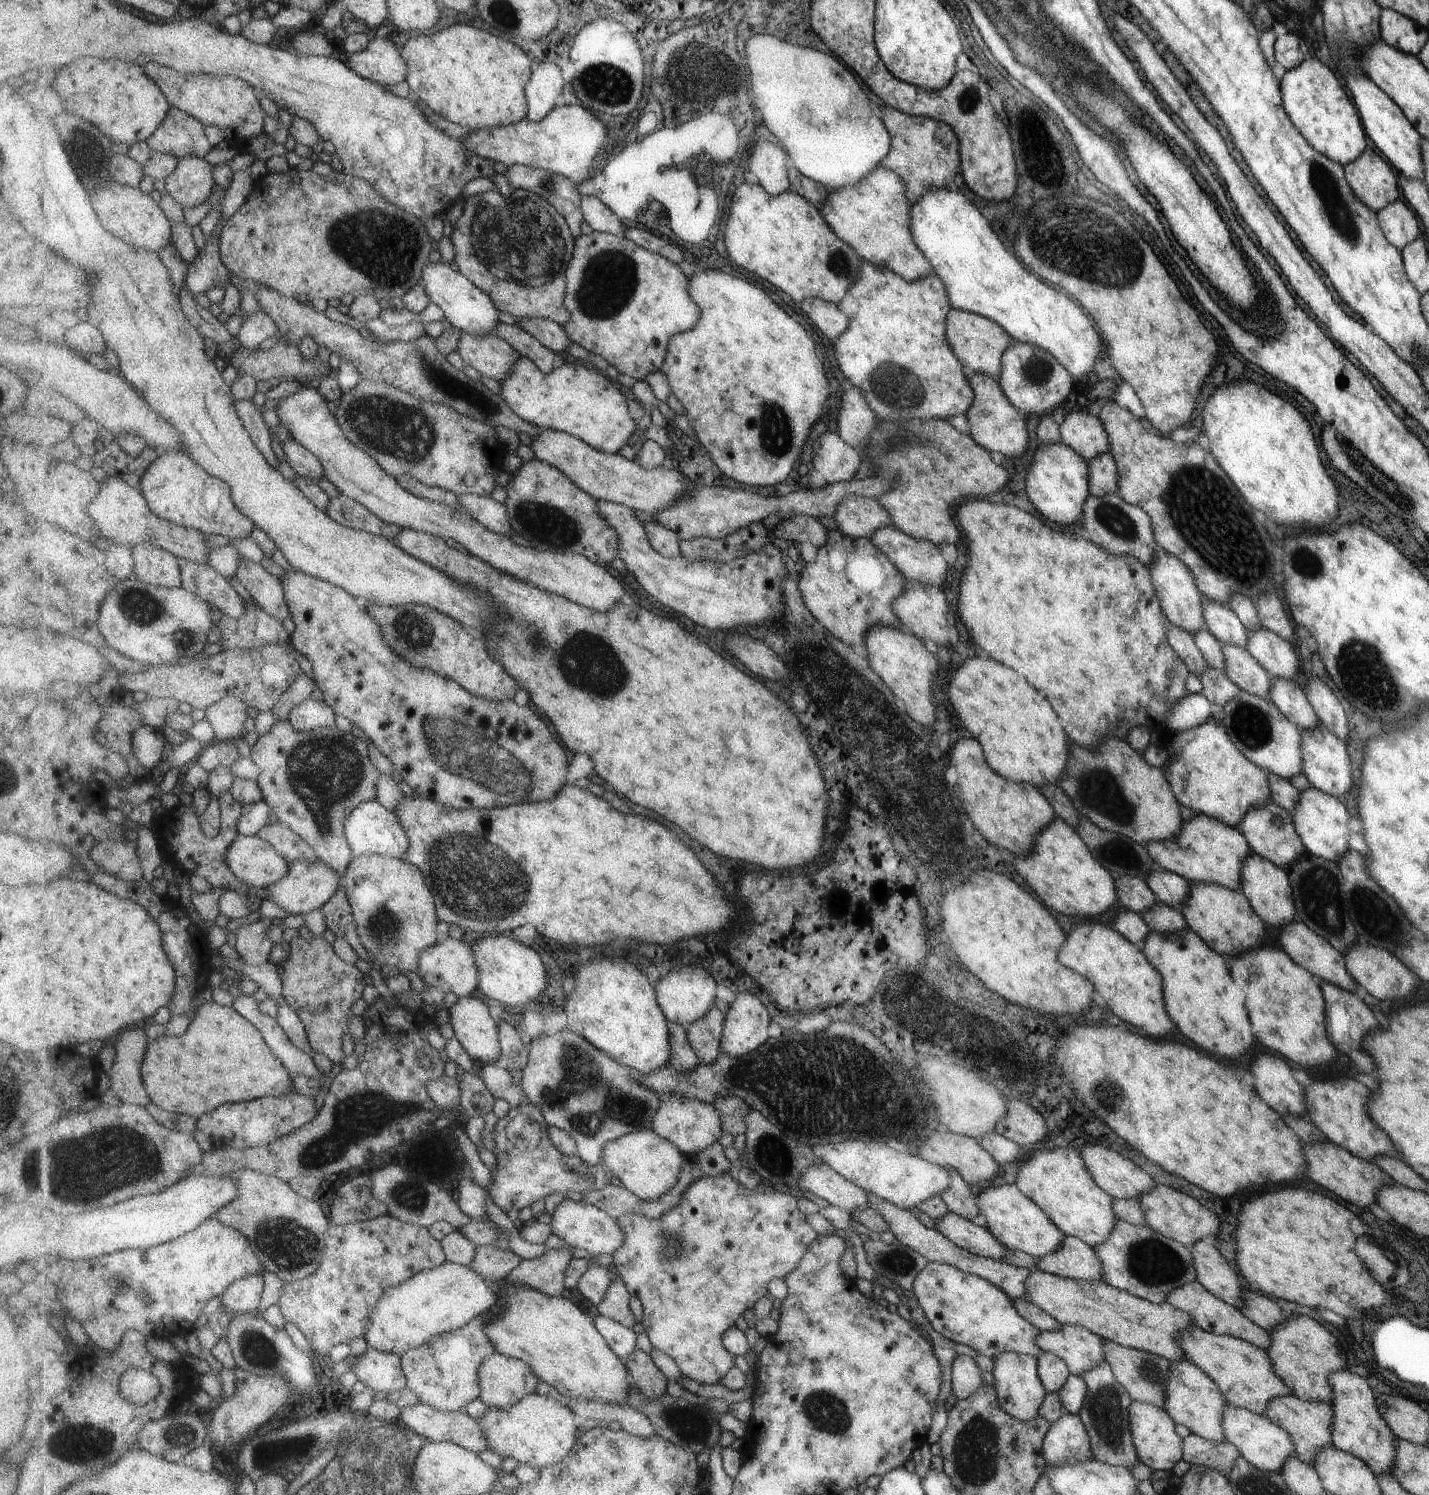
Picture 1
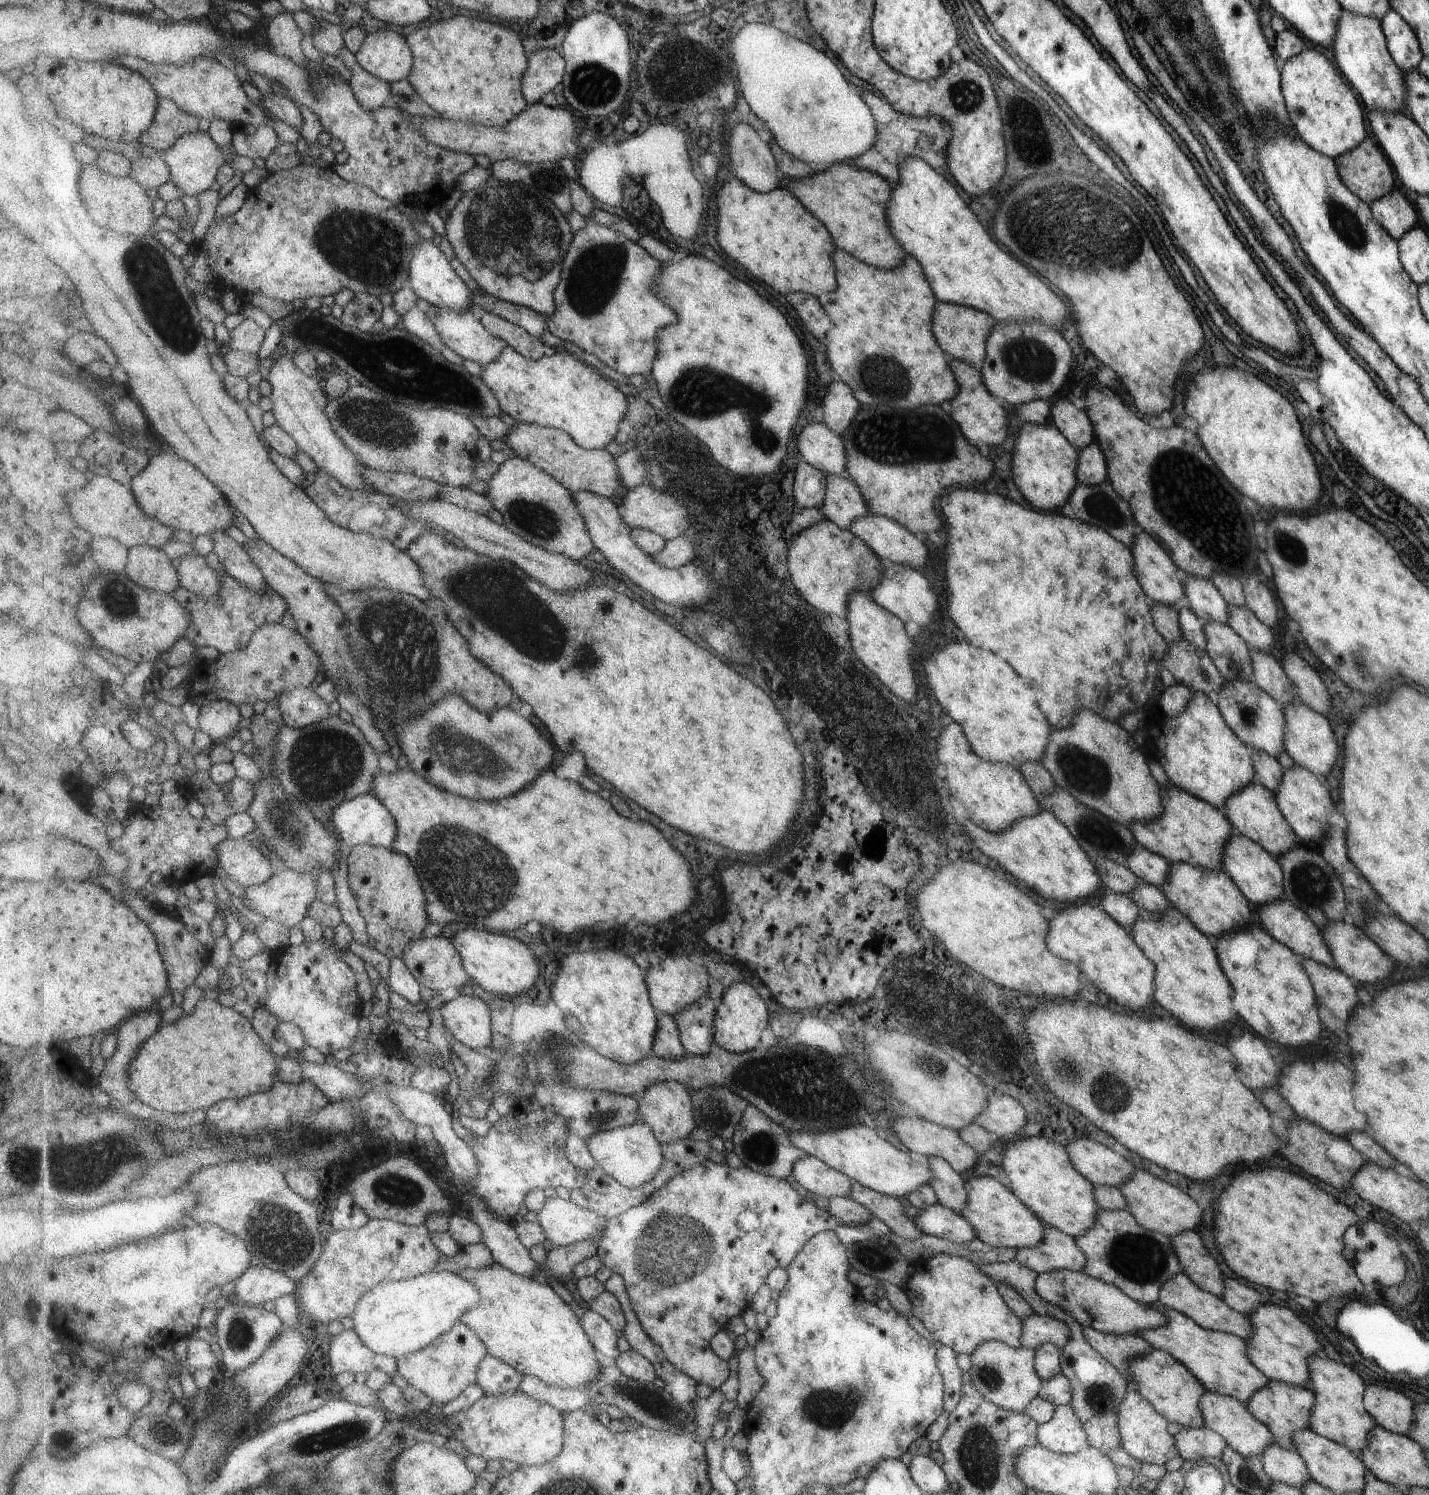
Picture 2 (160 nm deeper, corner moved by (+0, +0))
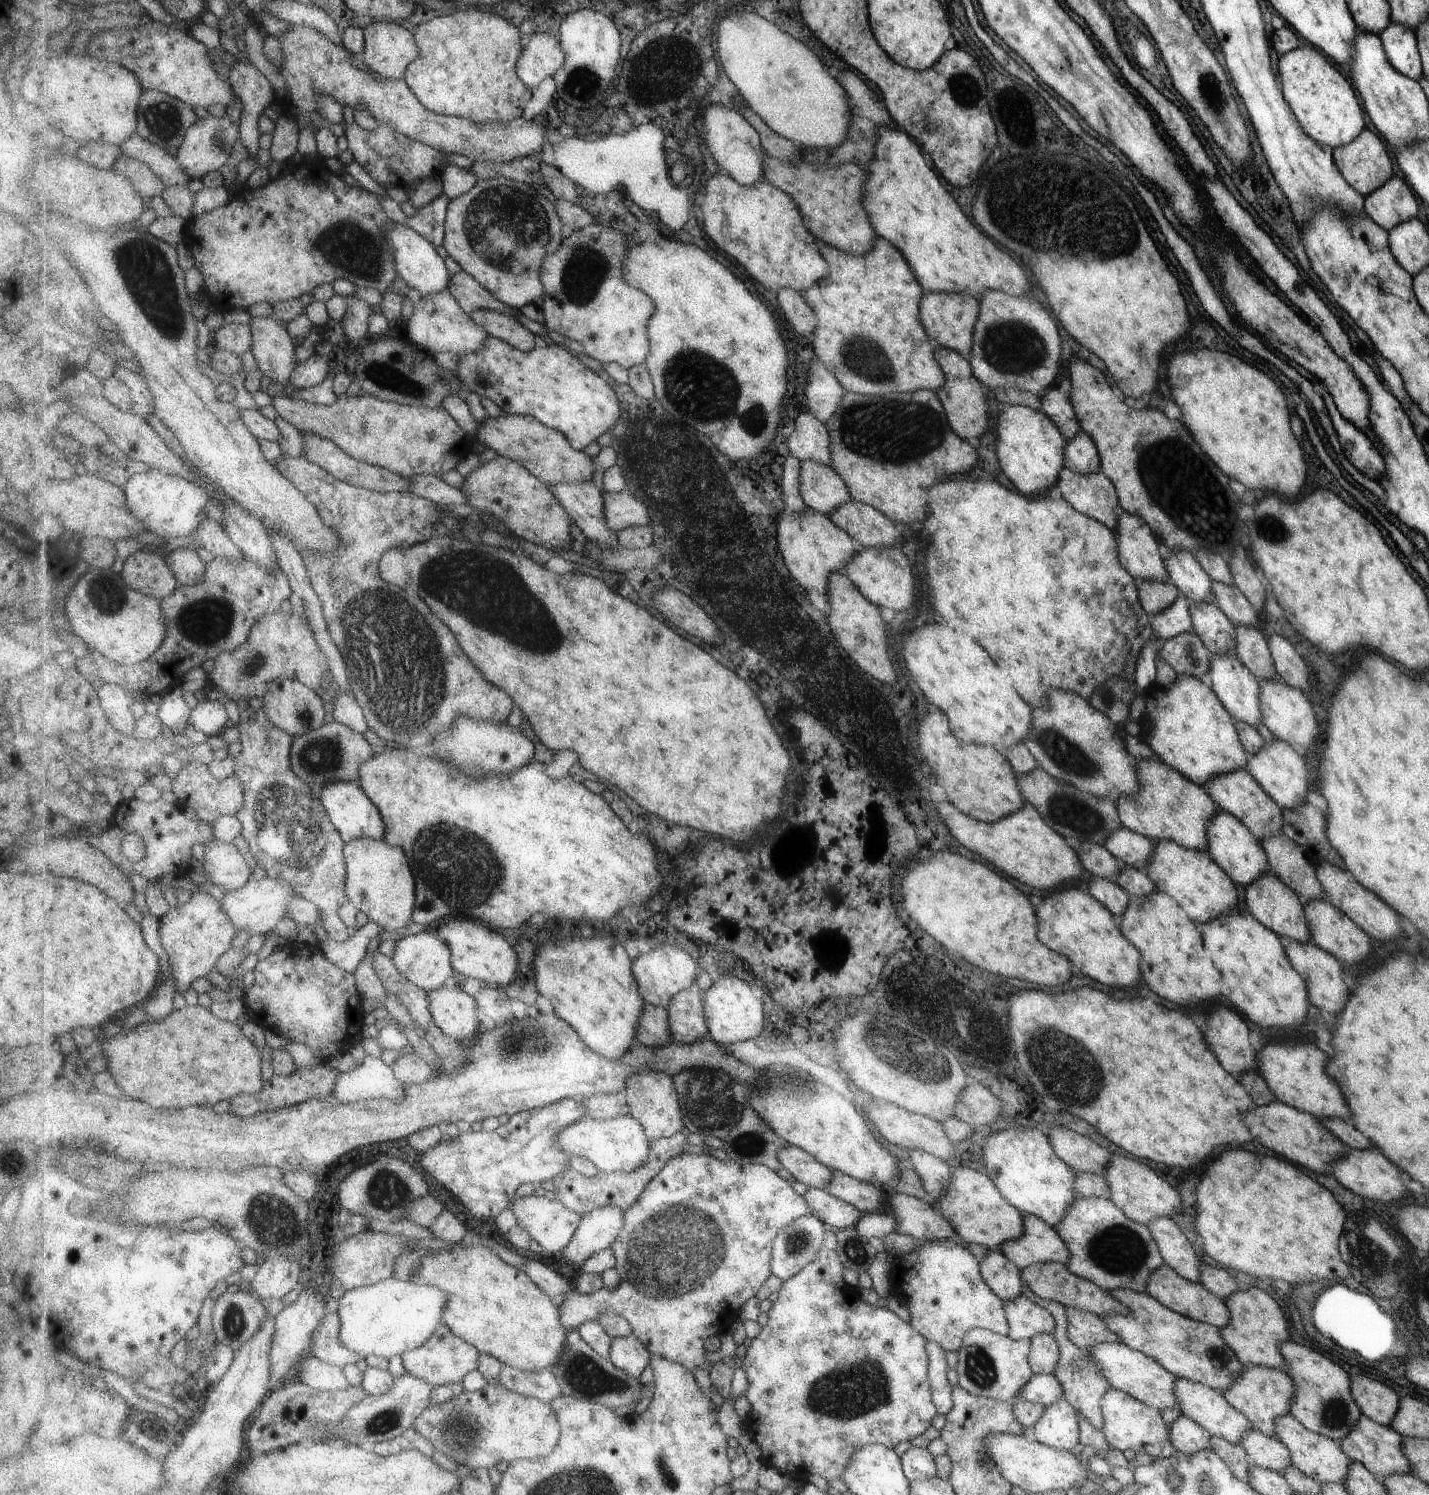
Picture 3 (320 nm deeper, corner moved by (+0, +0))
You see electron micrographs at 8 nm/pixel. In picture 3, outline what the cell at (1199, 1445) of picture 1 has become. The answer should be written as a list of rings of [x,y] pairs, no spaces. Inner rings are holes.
[[[1180,1415],[1170,1428],[1171,1445],[1183,1456],[1195,1454],[1209,1446],[1209,1438],[1211,1438],[1209,1432],[1184,1415]]]

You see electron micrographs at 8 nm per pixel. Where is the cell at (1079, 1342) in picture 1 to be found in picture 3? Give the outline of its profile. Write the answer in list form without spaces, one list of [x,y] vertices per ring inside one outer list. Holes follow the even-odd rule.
[[[1021,1294],[1013,1300],[1002,1301],[1010,1340],[1030,1340],[1039,1333],[1054,1331],[1054,1316],[1039,1304]]]

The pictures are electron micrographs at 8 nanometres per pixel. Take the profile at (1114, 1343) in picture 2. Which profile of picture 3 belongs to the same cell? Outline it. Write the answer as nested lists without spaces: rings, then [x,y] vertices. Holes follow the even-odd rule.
[[[1064,1307],[1064,1313],[1067,1319],[1066,1337],[1078,1348],[1088,1351],[1095,1344],[1119,1343],[1118,1336],[1115,1336],[1095,1313],[1075,1307]]]

